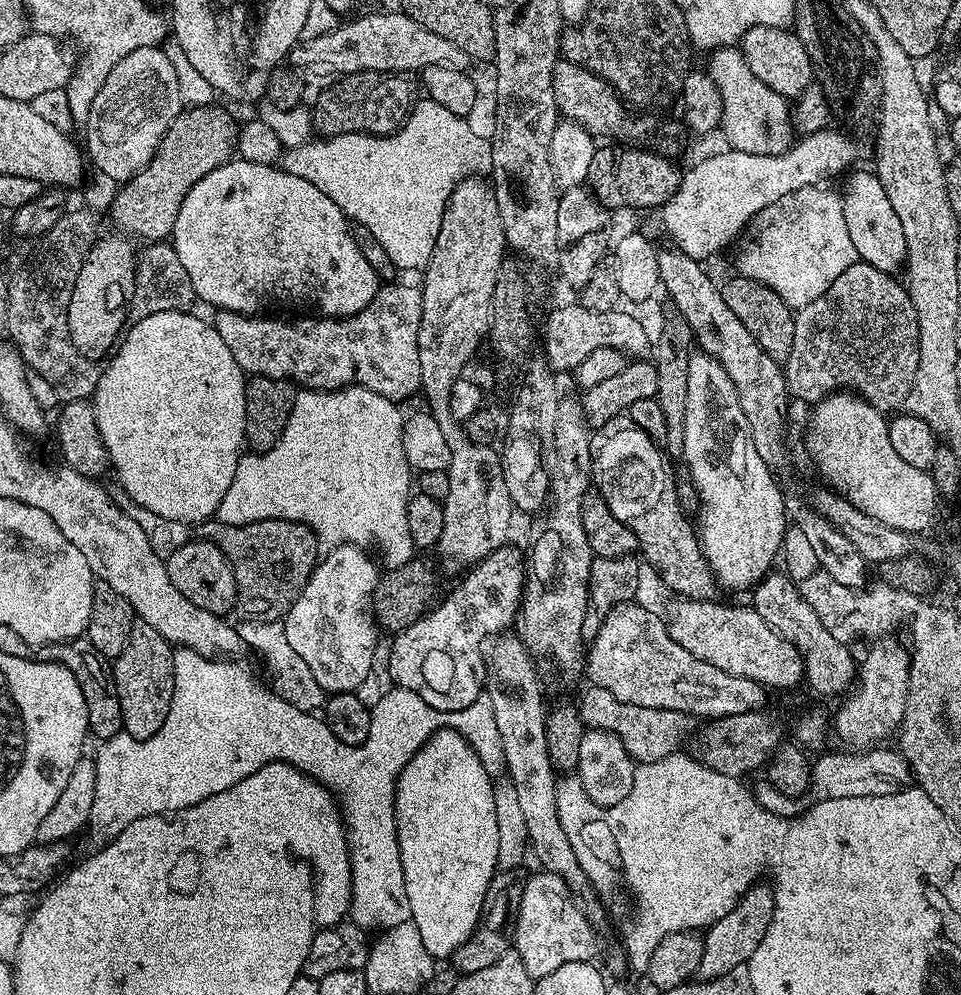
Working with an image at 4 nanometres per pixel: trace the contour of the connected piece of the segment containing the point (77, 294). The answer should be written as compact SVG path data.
M108 236L105 240L104 237L97 239L80 263L74 294L68 299L68 333L77 356L85 361L103 361L117 347L125 331L128 303L134 294L136 257L130 241L120 236Z

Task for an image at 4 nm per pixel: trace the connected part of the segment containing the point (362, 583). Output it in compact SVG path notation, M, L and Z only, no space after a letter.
M342 544L333 547L329 552L332 553L329 556L327 553L317 563L306 586L285 614L283 624L291 649L302 658L302 662L306 662L306 666L310 666L310 674L314 674L324 693L356 692L367 682L368 675L372 672L372 663L376 660L378 625L372 611L372 596L382 579L381 565L376 565L367 556L369 553L357 548L355 544Z

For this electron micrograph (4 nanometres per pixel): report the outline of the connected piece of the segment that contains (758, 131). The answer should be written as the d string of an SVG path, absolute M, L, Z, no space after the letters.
M739 47L717 48L711 53L712 61L706 65L714 86L718 86L722 98L722 118L719 131L728 139L729 149L746 154L770 154L779 156L793 143L794 125L790 119L790 104L770 86L754 78L754 70L746 66L746 58Z

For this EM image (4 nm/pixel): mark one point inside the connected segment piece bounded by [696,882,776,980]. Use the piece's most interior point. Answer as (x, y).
(729, 942)

